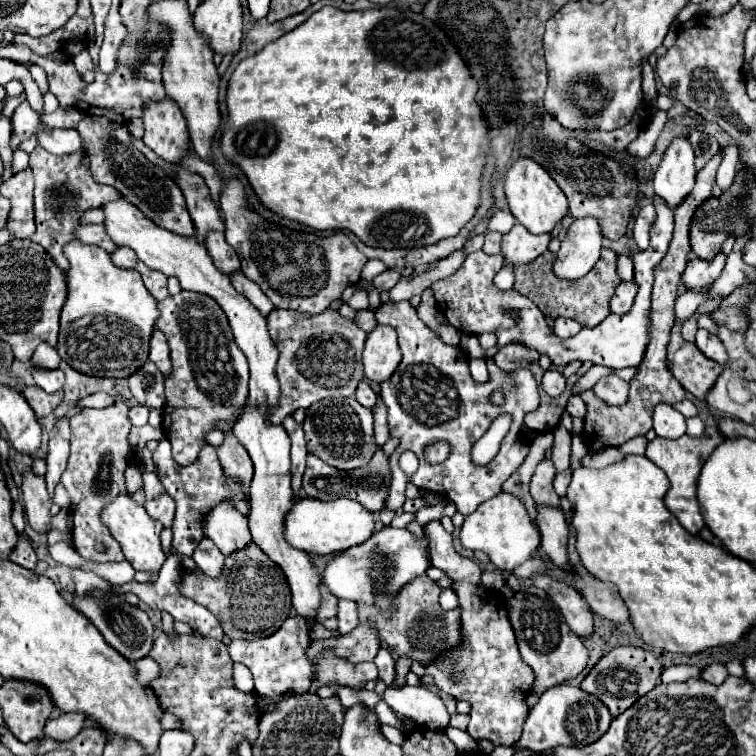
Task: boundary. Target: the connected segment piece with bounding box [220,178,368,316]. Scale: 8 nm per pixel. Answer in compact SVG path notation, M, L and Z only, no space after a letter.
M238 178L222 180L220 210L226 226L226 242L238 252L244 276L256 282L276 308L316 316L334 300L342 298L342 292L348 286L360 280L360 272L368 262L344 232L316 236L304 228L296 230L282 224L270 224L270 220L250 208L244 184Z

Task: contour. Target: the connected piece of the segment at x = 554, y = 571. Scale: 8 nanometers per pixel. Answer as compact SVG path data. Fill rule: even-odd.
M532 558L532 560L526 560L524 564L516 566L516 568L512 570L512 574L518 576L518 578L524 578L524 580L532 580L534 576L546 574L546 576L550 576L552 580L562 582L562 584L574 588L574 590L576 590L576 592L578 592L578 594L590 604L590 608L594 610L594 614L598 614L598 616L602 616L602 618L606 618L606 620L612 620L612 622L616 622L616 624L622 624L622 622L626 624L626 622L630 622L630 620L628 620L628 608L626 608L624 600L620 598L618 588L616 588L614 584L610 584L610 582L602 582L602 580L594 578L594 576L588 574L588 572L582 574L582 570L576 570L576 568L570 566L570 564L566 564L566 566L560 568L560 566L552 564L552 562L544 562L544 560L540 560L540 558Z

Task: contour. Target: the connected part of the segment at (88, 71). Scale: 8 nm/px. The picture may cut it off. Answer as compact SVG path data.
M86 48L78 56L74 56L74 64L76 64L78 74L84 78L84 82L92 82L94 80L94 62L92 62L92 58Z

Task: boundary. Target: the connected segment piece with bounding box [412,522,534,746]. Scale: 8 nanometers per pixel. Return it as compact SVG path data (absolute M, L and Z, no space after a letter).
M430 522L424 526L424 530L428 532L428 540L430 540L430 556L432 556L432 566L440 568L446 572L446 576L452 582L452 590L458 596L458 606L460 606L460 628L462 628L462 642L456 648L448 648L448 652L444 652L444 656L438 656L434 662L430 664L420 664L420 662L412 662L412 672L418 676L430 674L434 678L434 684L448 696L456 698L456 700L466 700L470 702L470 724L468 724L468 734L474 740L488 740L494 746L514 746L520 740L522 734L522 724L528 716L528 706L526 706L526 696L532 692L534 688L534 670L530 666L526 666L520 658L518 652L518 644L516 644L516 636L508 618L508 604L502 596L502 592L486 592L482 586L482 570L478 566L478 562L468 560L464 556L460 556L454 546L452 546L452 536L442 528L440 522Z

